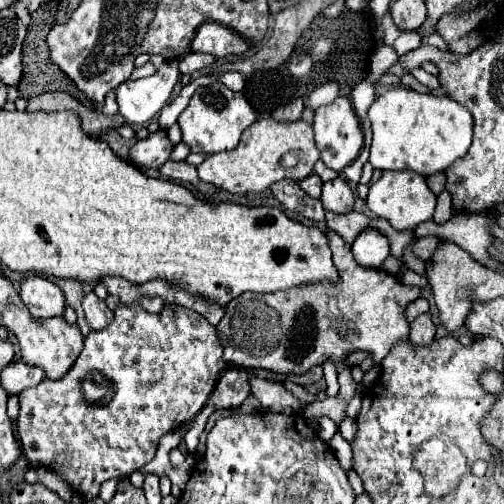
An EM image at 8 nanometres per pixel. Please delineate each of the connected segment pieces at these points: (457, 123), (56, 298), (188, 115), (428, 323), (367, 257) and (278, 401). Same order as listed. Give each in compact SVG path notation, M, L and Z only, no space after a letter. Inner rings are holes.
M391 88L369 108L367 118L373 130L369 162L377 170L413 170L421 176L445 172L455 160L467 154L473 140L471 112L447 98L419 94L411 88Z
M27 276L21 282L21 300L35 318L63 316L63 290L43 276Z
M211 82L209 86L201 86L195 90L189 106L183 110L177 124L183 134L183 144L187 144L193 152L217 154L233 150L241 140L243 130L251 126L255 120L257 114L241 92L231 92L225 84Z
M425 312L421 316L417 316L413 322L411 322L411 334L409 334L409 340L415 344L415 346L427 346L431 344L431 340L435 338L435 324L431 320L431 314Z
M365 228L355 238L353 246L355 262L363 268L381 268L383 260L389 256L389 240L375 228Z
M251 378L251 394L257 396L265 410L293 414L301 408L301 402L293 398L281 382L269 382L263 378Z

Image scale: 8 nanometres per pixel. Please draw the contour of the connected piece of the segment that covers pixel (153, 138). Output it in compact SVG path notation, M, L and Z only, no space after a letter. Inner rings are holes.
M165 130L149 134L145 140L137 140L129 148L129 160L141 168L159 168L169 160L173 144L167 138Z

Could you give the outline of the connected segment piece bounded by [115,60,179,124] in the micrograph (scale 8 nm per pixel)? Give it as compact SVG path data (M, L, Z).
M177 60L165 62L159 72L149 78L127 80L123 82L115 94L119 104L119 114L127 120L127 124L147 124L155 114L167 104L169 94L179 78Z

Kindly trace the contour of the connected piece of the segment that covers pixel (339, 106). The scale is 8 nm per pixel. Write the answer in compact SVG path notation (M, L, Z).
M337 96L333 100L333 104L319 106L315 110L313 130L315 130L317 148L321 152L321 160L325 162L327 168L331 168L335 172L341 172L345 166L351 164L351 160L355 160L359 156L361 146L363 146L363 132L361 132L359 120L355 116L355 110L353 110L353 104L351 104L349 98Z

